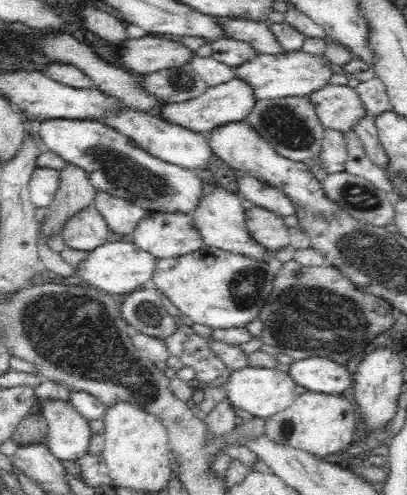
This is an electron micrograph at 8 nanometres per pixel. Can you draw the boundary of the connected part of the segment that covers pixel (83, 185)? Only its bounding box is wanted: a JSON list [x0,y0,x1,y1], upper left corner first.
[39,164,97,241]

